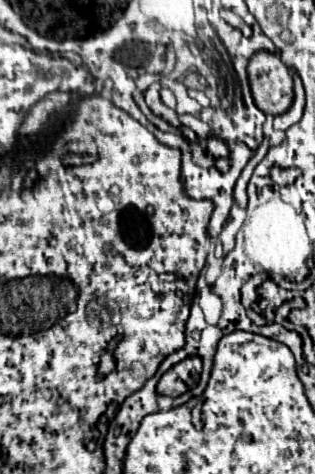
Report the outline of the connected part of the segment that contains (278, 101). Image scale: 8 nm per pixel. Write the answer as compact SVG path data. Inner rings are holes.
M258 51L248 63L248 79L260 111L280 115L292 105L292 77L278 55Z

